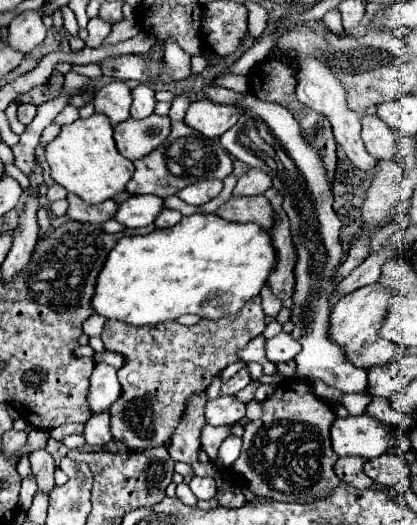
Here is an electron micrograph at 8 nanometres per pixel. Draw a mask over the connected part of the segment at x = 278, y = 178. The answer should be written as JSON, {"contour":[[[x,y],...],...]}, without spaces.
{"contour":[[[205,87],[207,91],[207,99],[211,101],[219,101],[219,103],[237,103],[239,107],[245,109],[241,121],[233,127],[233,141],[221,141],[221,145],[239,161],[263,169],[267,175],[271,175],[275,179],[275,189],[283,195],[283,211],[287,213],[289,221],[291,221],[291,235],[293,235],[293,243],[297,249],[297,269],[295,269],[295,293],[293,293],[293,337],[303,345],[301,353],[295,357],[297,361],[297,373],[301,379],[321,379],[325,381],[329,387],[335,387],[343,393],[363,393],[367,389],[367,371],[359,369],[355,365],[351,365],[347,361],[343,353],[343,349],[339,345],[335,345],[329,337],[327,337],[327,325],[329,325],[329,299],[331,293],[335,291],[333,285],[333,271],[335,267],[339,267],[341,259],[343,259],[343,249],[339,243],[339,229],[341,229],[341,221],[337,219],[331,203],[333,203],[333,193],[331,187],[327,185],[327,177],[323,175],[323,163],[319,161],[319,153],[315,153],[315,149],[311,149],[311,145],[307,145],[301,137],[301,129],[299,123],[295,121],[295,117],[291,117],[291,113],[287,113],[287,109],[283,109],[281,105],[269,105],[267,101],[259,101],[253,93],[235,93],[223,87]]]}

